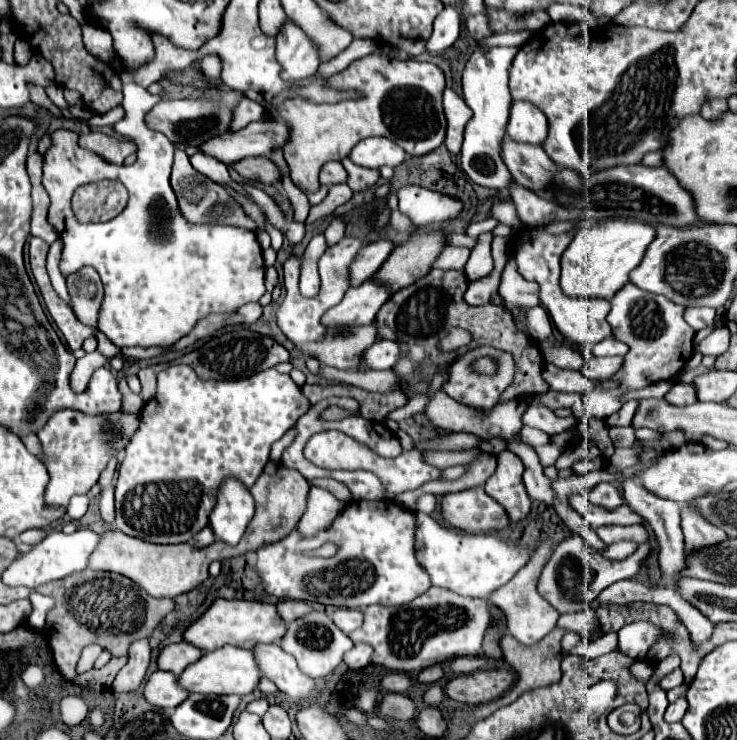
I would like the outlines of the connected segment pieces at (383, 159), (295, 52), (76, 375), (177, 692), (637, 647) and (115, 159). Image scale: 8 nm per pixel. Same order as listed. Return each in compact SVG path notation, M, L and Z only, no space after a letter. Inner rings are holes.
M367 137L353 147L349 157L353 159L353 163L361 167L379 169L383 165L389 165L389 167L401 165L407 159L407 153L399 145L395 145L391 139Z
M285 19L277 33L277 61L283 67L283 79L305 79L317 73L321 65L319 51L305 31Z
M97 349L93 353L87 353L85 357L77 359L77 365L75 365L73 375L71 375L71 387L73 387L73 391L81 393L87 387L87 381L91 377L91 373L97 367L103 367L105 363L107 363L107 359Z
M155 671L143 691L145 699L155 705L155 707L163 707L163 709L173 709L177 707L183 699L187 699L187 691L183 691L183 687L179 687L177 675L173 675L171 671Z
M637 621L627 627L621 627L618 650L633 660L644 659L650 648L655 645L655 639L669 639L669 637L673 635L667 631L659 631L659 627L651 623Z
M87 133L87 135L81 135L79 137L79 145L83 149L99 155L101 159L105 159L109 163L115 163L115 165L121 165L123 159L135 151L133 143L121 141L121 139L103 135L103 133Z

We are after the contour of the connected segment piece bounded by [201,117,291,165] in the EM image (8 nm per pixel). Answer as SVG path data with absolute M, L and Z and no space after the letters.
M259 119L255 123L249 123L247 127L227 133L221 137L215 137L207 143L203 143L203 153L217 157L225 165L233 165L239 159L245 157L257 157L257 155L269 155L275 149L285 147L285 143L291 137L291 129L281 119Z

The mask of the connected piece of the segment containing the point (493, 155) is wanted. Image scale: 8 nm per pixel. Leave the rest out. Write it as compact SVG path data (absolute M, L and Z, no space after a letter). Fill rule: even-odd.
M477 47L463 69L463 99L473 111L465 127L465 141L461 147L461 167L467 177L487 189L503 191L511 181L511 173L501 161L501 141L505 135L505 125L509 119L509 67L511 59L517 55L515 47Z

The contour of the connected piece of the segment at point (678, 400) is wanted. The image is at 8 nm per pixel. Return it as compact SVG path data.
M677 381L673 385L673 389L665 395L665 399L671 403L671 405L691 405L697 401L697 395L695 395L695 385L693 383L681 383Z

